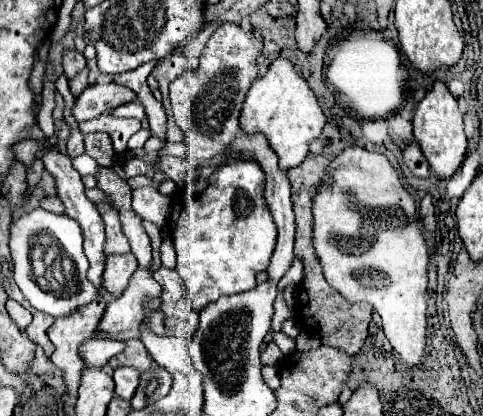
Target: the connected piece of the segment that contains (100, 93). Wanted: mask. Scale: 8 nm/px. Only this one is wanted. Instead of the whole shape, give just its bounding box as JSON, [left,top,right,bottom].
[73,82,137,122]

